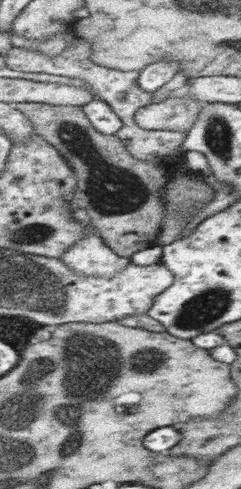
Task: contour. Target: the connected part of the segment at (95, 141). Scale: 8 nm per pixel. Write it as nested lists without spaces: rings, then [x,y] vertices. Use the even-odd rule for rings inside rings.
[[[20,103],[34,123],[36,135],[55,146],[77,172],[78,201],[75,208],[85,209],[96,233],[105,239],[114,253],[130,259],[134,253],[152,247],[164,215],[160,191],[168,180],[166,171],[156,164],[139,160],[130,154],[115,135],[96,131],[81,106],[50,106],[42,103]],[[136,245],[148,247],[136,247]]]

